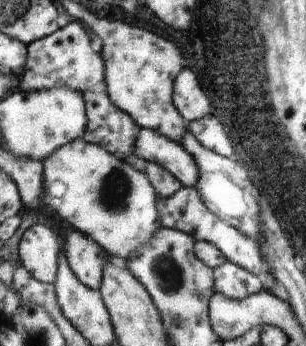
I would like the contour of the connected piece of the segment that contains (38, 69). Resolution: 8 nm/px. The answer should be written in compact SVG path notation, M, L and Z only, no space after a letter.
M78 20L69 21L60 31L28 44L27 70L17 80L17 84L26 93L68 86L83 94L88 124L87 131L79 139L101 145L113 156L125 160L133 153L133 142L140 130L128 113L124 109L119 110L110 96L107 96L107 74L103 74L101 57L91 50L89 34L81 28Z

